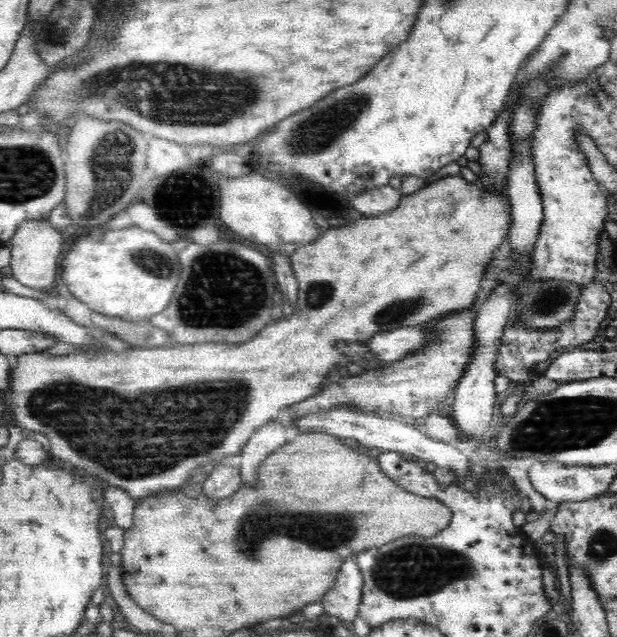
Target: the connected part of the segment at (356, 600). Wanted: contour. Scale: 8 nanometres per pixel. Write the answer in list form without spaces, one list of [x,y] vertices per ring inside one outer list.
[[[349,557],[341,566],[335,578],[333,589],[329,590],[320,603],[324,611],[340,620],[353,621],[358,614],[363,597],[364,579],[355,557]]]

